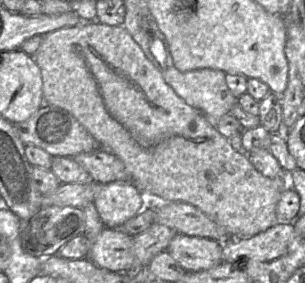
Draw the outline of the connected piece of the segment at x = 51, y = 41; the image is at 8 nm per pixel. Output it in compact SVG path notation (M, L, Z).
M83 21L75 26L63 27L46 33L43 35L39 49L34 54L34 59L41 70L43 98L47 106L56 106L69 112L100 143L102 149L108 150L117 156L124 163L130 175L130 180L138 190L144 193L147 203L151 203L153 198L161 198L166 202L191 204L223 227L231 239L250 238L277 224L276 208L282 192L289 186L288 173L284 177L269 178L258 172L246 153L241 154L235 151L229 140L208 122L202 112L189 106L175 93L166 83L161 72L148 60L139 45L122 25L110 26L98 21Z

